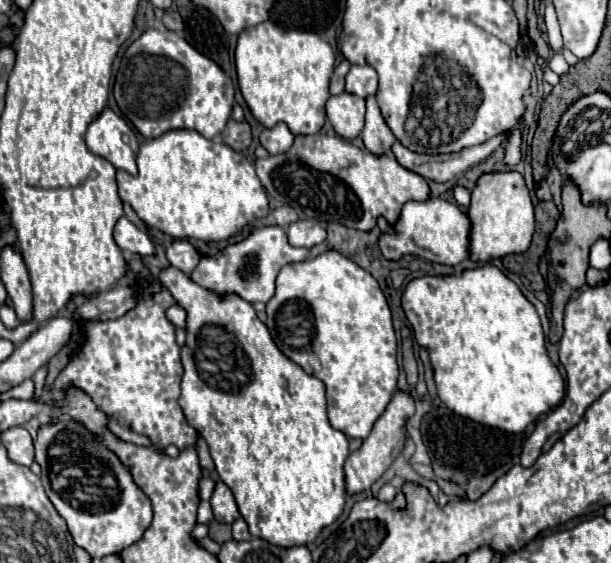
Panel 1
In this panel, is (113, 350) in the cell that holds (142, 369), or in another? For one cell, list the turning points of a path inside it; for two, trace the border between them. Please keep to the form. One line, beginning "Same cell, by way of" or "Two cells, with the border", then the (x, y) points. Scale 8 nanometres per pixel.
Same cell, by way of (128, 362)

